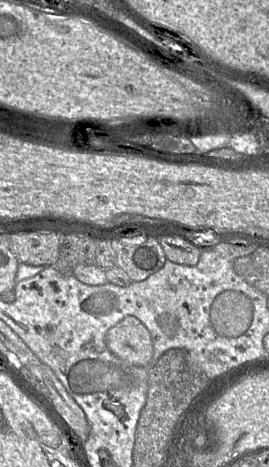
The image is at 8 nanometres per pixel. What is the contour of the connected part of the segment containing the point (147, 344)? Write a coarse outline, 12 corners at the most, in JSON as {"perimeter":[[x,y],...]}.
{"perimeter":[[126,316],[105,336],[110,352],[146,366],[153,343],[146,326]]}

